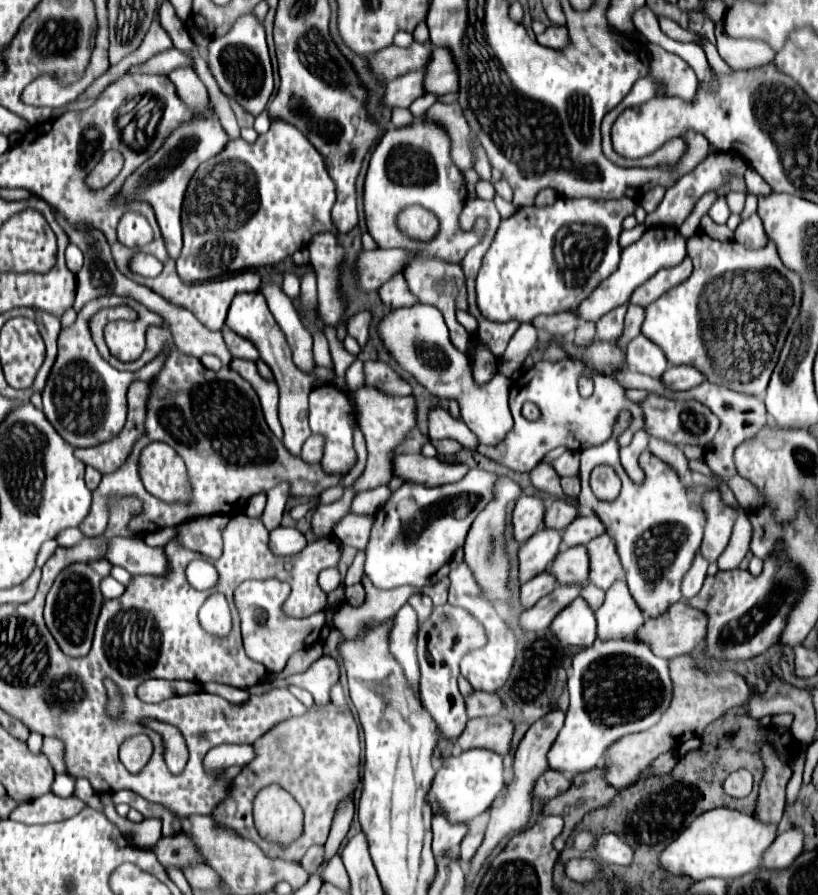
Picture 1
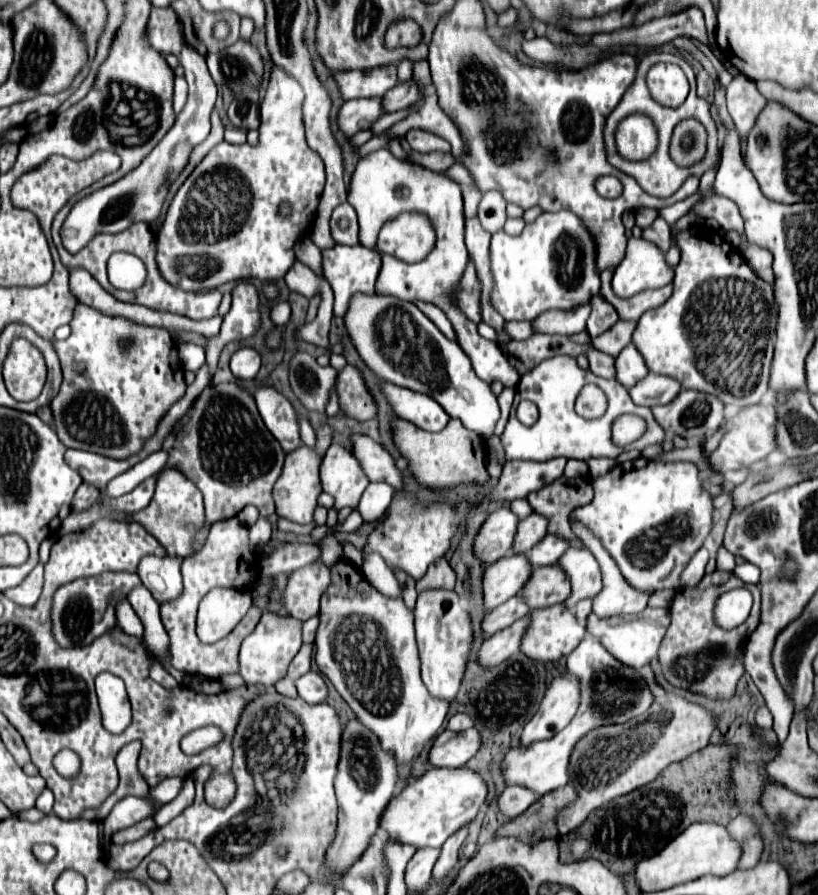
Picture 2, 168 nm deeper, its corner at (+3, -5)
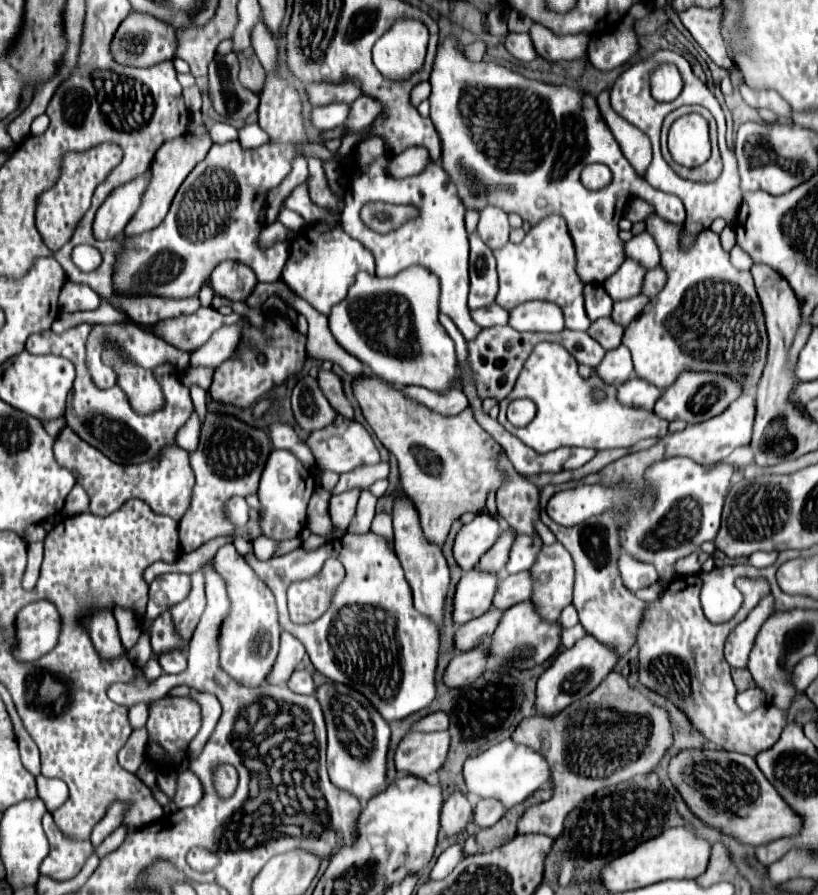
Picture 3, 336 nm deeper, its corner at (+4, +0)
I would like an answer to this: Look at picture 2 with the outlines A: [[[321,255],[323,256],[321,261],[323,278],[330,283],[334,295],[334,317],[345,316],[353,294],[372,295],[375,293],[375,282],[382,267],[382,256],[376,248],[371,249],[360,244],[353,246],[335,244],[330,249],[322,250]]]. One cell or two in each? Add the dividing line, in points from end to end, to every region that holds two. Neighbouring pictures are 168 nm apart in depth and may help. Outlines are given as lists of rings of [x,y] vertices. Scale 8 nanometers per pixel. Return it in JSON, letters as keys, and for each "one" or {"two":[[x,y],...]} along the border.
{"A":"one"}

